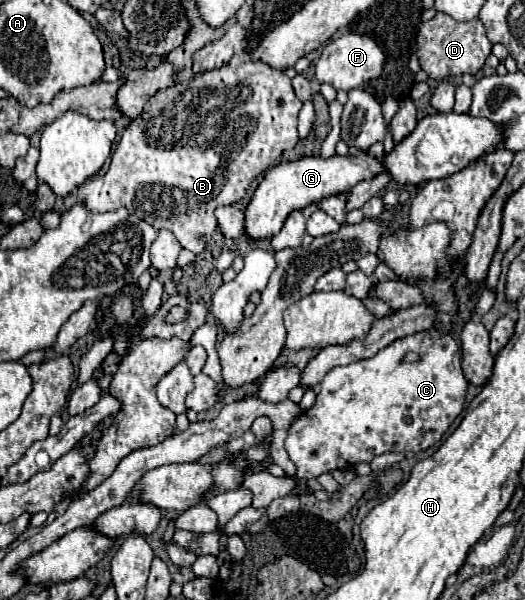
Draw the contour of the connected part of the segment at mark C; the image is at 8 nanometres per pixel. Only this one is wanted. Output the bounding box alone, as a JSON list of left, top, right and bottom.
[286,328,468,478]

